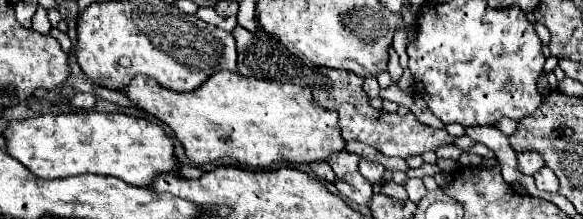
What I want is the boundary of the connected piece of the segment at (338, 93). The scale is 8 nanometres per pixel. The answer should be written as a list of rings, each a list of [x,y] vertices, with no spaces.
[[[241,25],[233,29],[233,37],[237,41],[237,65],[239,73],[245,77],[255,77],[255,79],[265,79],[265,81],[293,81],[299,85],[307,85],[313,91],[315,101],[321,107],[337,109],[339,113],[339,125],[341,125],[341,137],[345,141],[357,139],[361,143],[367,143],[375,149],[379,149],[383,155],[391,157],[401,157],[407,159],[411,155],[423,155],[427,151],[435,151],[441,145],[453,145],[455,137],[451,137],[445,129],[433,129],[421,121],[413,113],[407,113],[405,117],[397,113],[387,113],[387,111],[375,111],[369,105],[369,97],[363,93],[361,85],[363,79],[341,69],[327,69],[327,67],[317,67],[311,63],[301,63],[295,55],[291,55],[277,39],[273,39],[267,31],[247,31]]]

